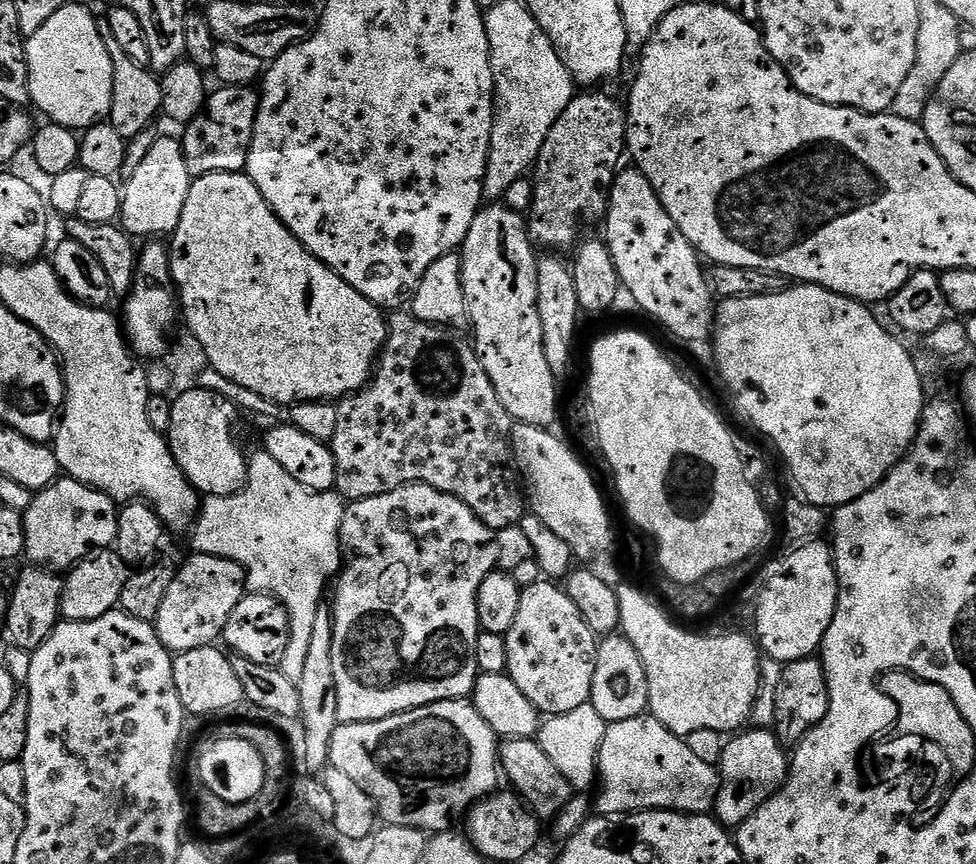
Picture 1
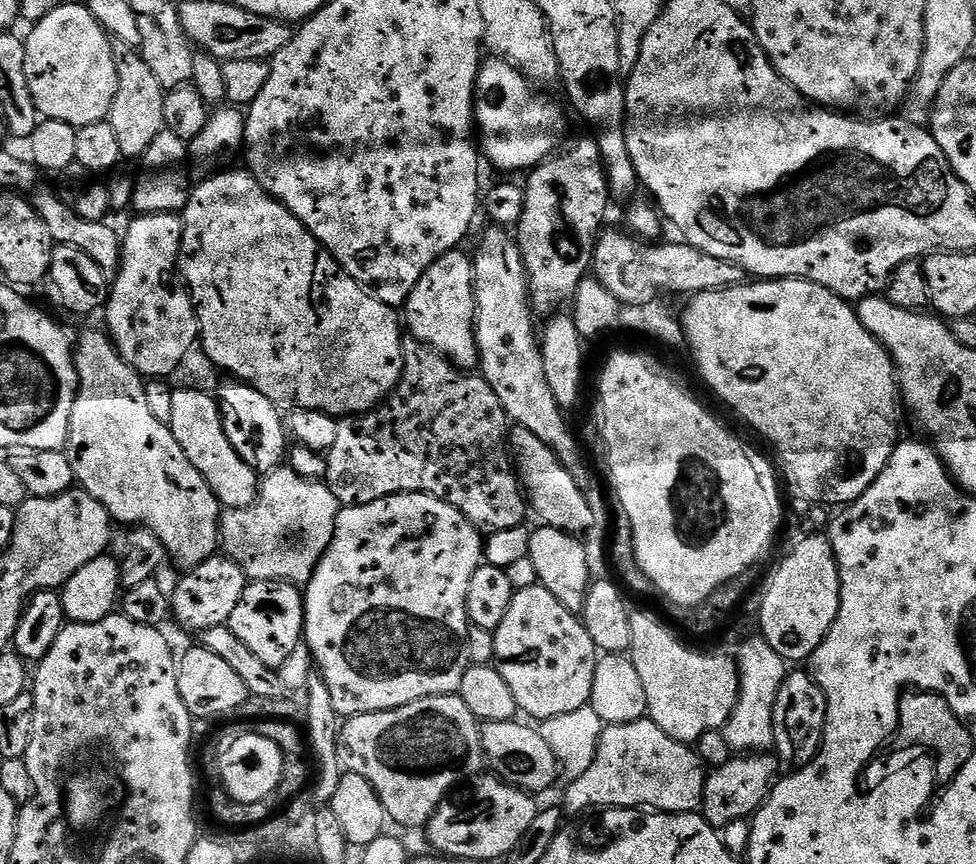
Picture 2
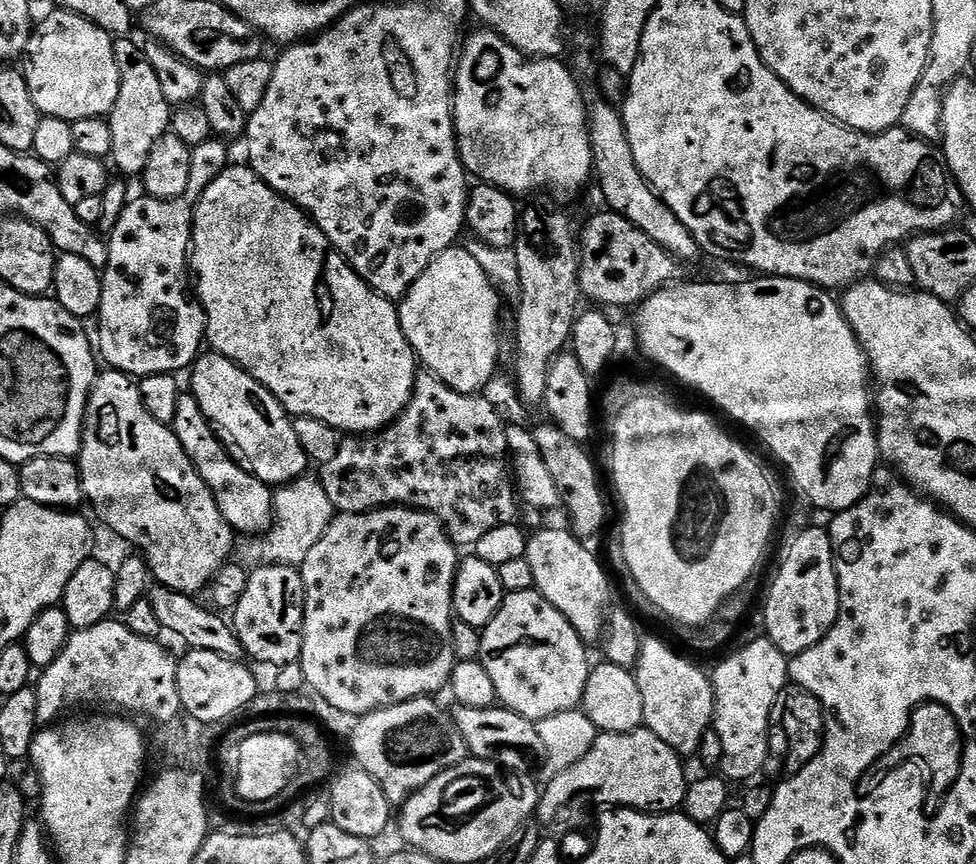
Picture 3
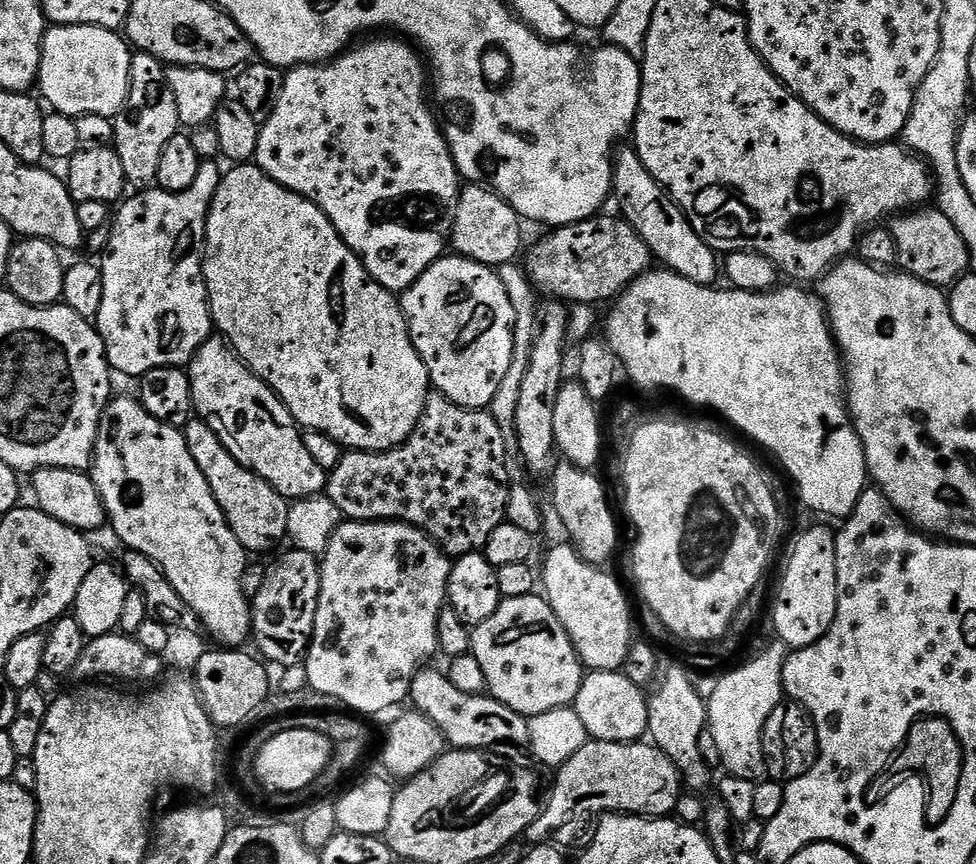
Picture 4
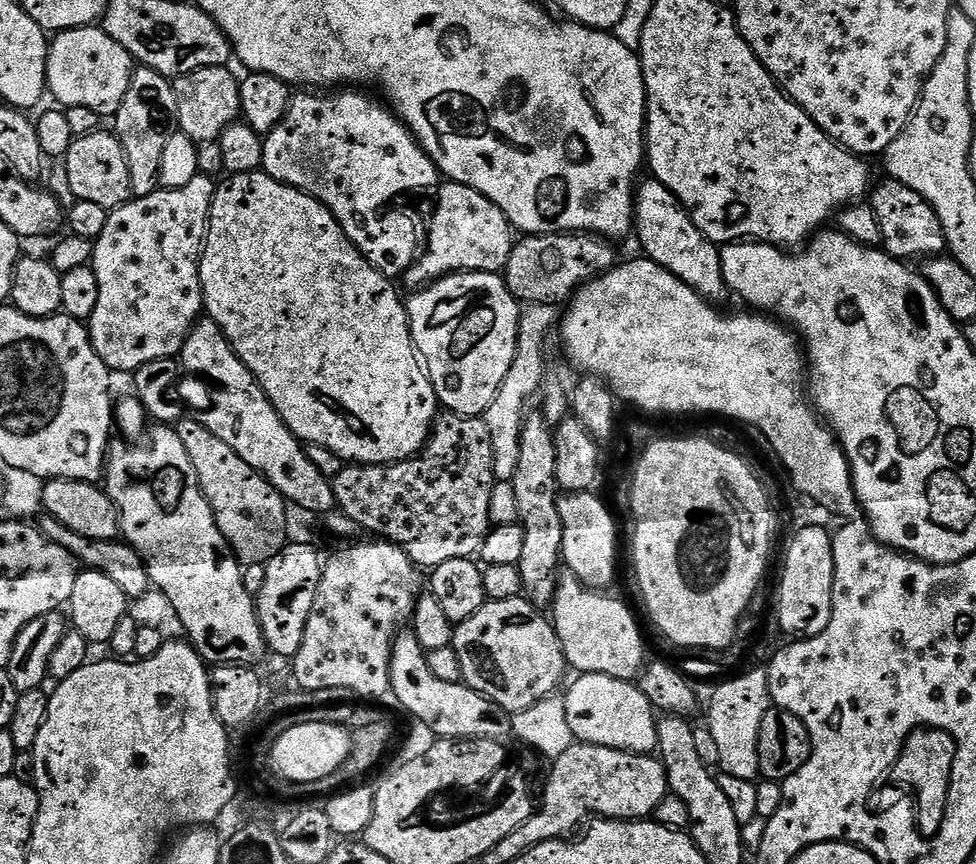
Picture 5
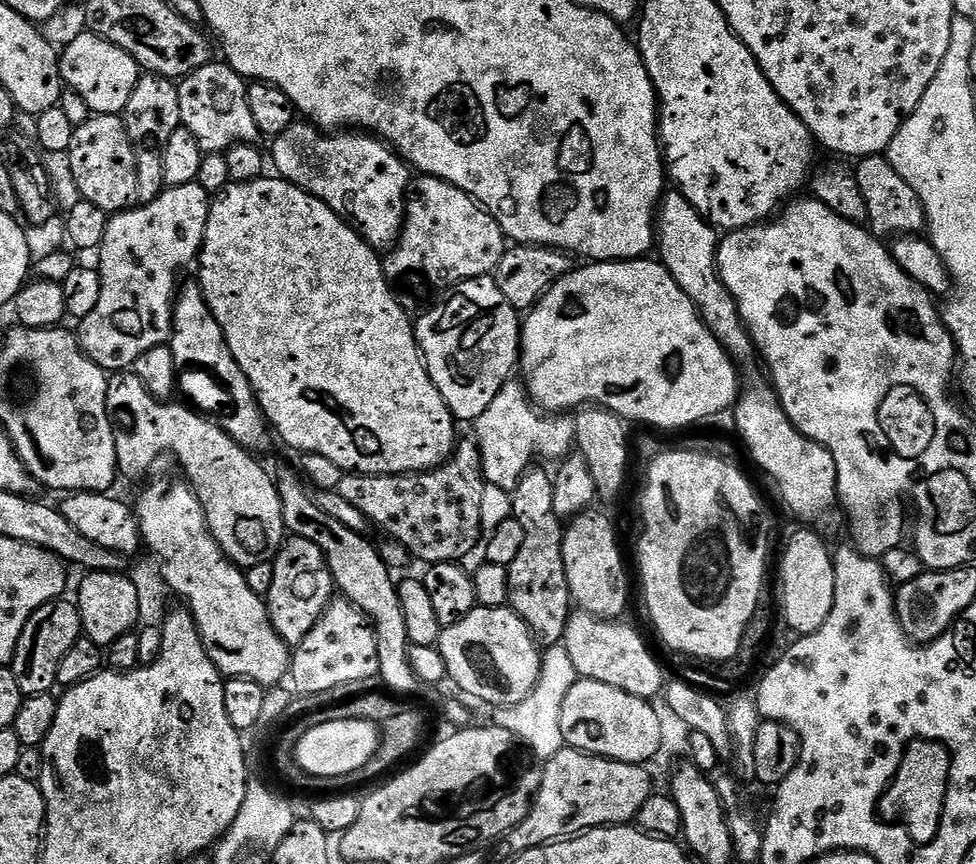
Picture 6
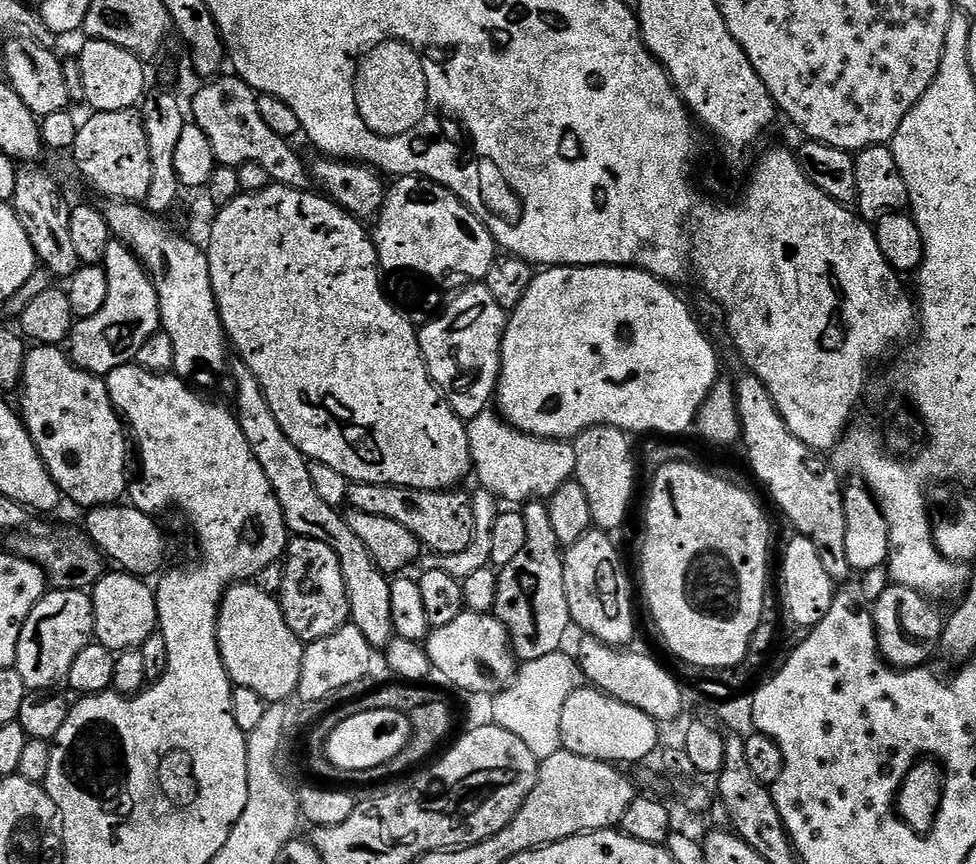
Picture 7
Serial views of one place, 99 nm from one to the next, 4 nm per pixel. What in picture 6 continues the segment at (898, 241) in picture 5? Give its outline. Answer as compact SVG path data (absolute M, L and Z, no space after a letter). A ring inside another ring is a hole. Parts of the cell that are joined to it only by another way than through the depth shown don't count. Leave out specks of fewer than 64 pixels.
M887 155L861 156L855 161L854 171L858 190L862 190L862 199L866 201L866 224L873 236L877 238L895 238L897 236L914 236L925 231L928 219L924 213L918 194L890 166Z

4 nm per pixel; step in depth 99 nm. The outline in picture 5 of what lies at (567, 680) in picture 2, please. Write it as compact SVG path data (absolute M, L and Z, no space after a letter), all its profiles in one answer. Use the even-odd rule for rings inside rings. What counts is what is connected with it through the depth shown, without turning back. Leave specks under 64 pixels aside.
M523 595L485 602L478 614L455 625L451 647L458 654L463 683L510 714L549 699L566 673L555 623Z

